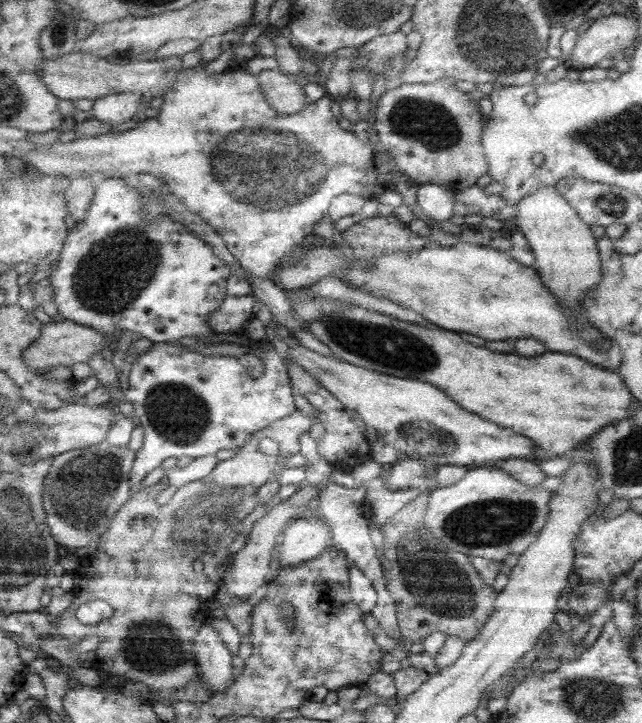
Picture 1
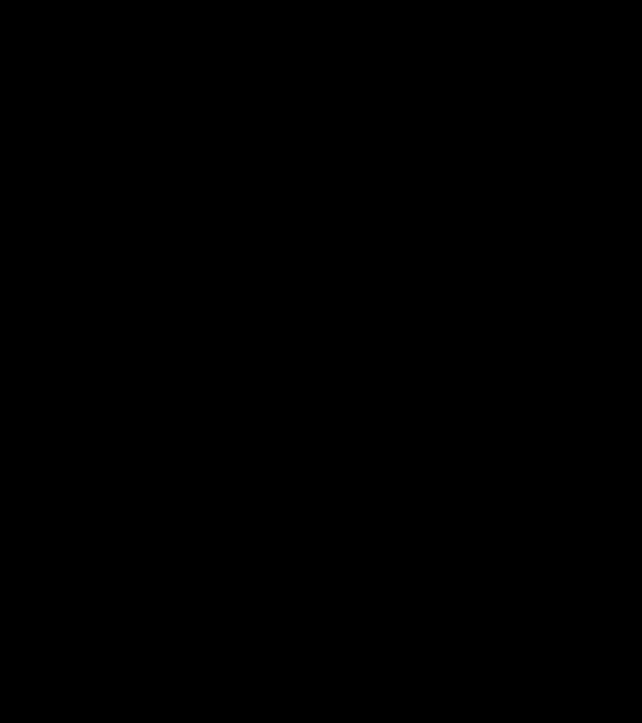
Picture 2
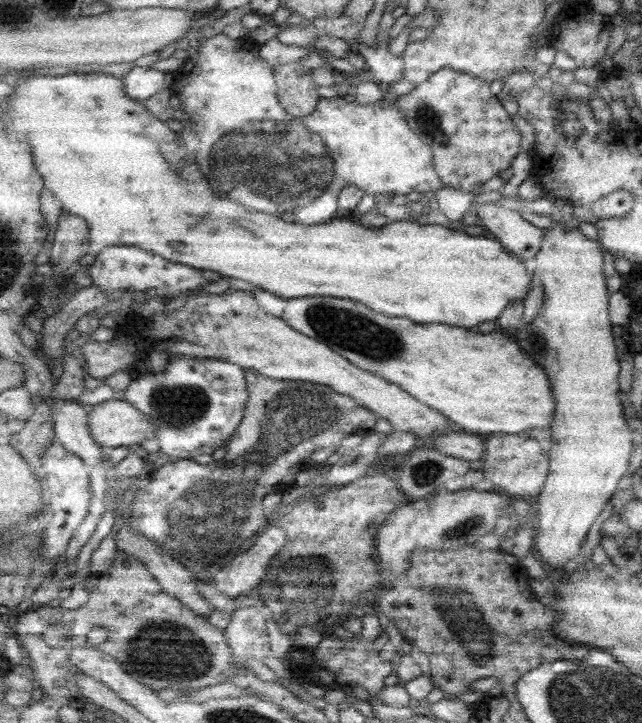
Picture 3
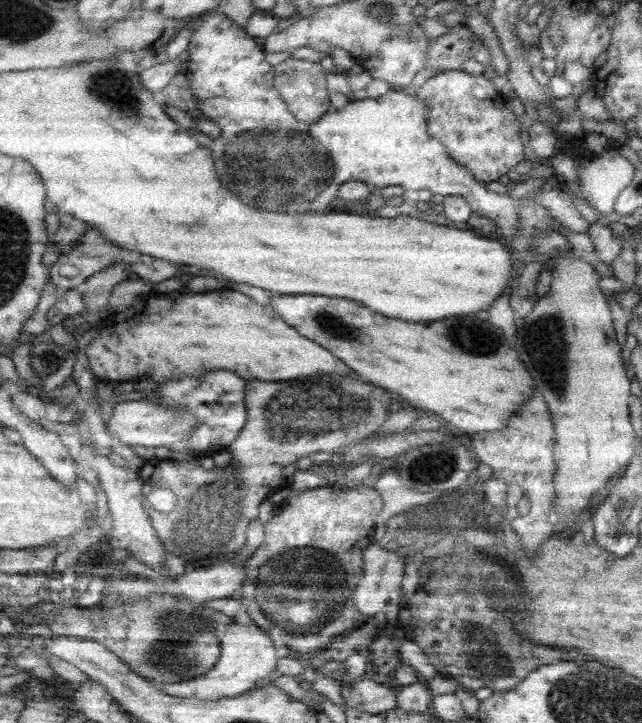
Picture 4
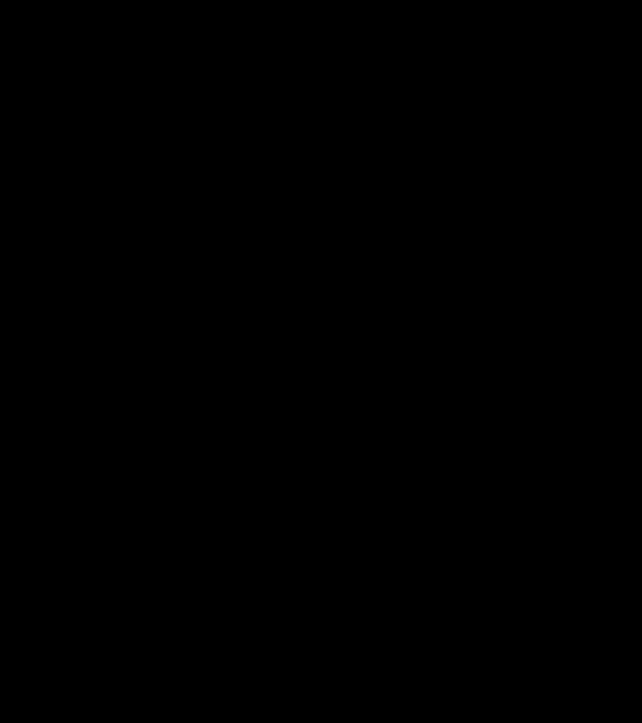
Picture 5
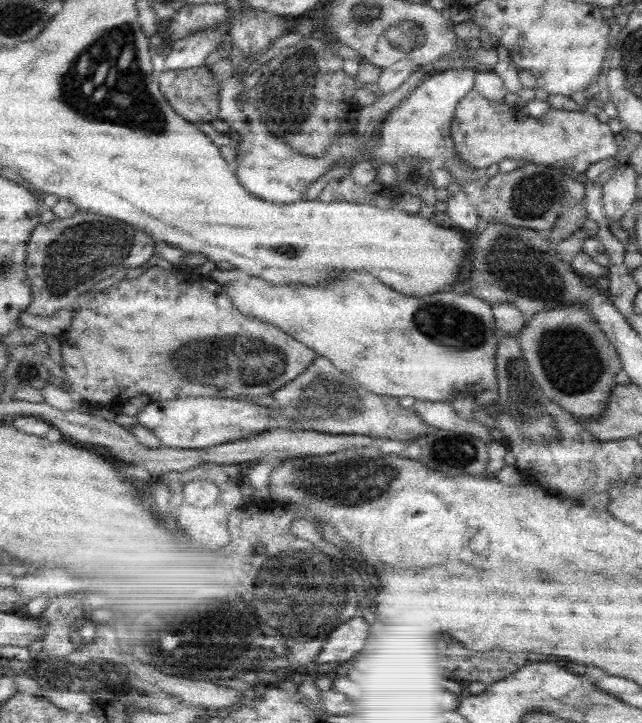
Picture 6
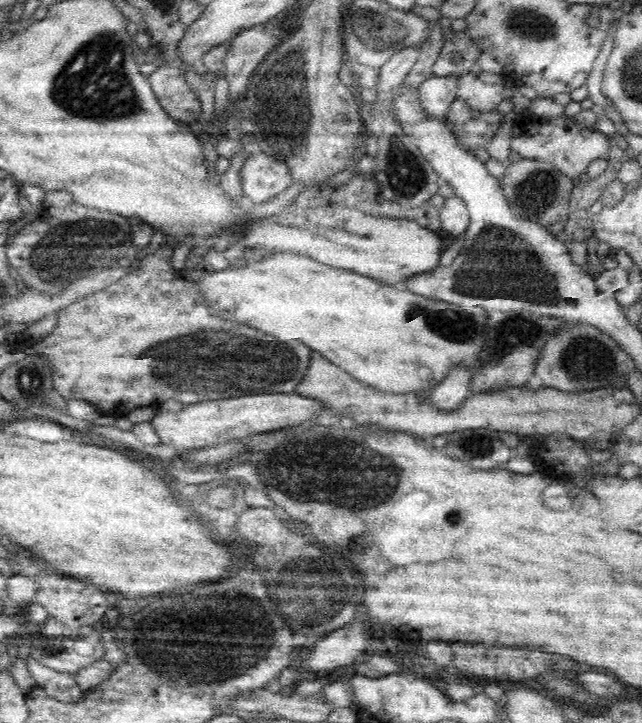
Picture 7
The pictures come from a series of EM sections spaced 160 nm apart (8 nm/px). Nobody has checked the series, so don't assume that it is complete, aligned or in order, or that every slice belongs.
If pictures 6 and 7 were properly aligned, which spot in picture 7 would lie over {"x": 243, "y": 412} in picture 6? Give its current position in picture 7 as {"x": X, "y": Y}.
{"x": 252, "y": 411}

